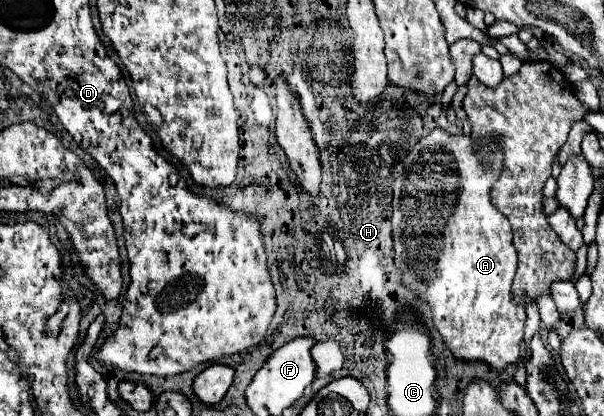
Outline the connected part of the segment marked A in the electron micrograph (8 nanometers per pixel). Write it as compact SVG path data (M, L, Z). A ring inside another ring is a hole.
M433 129L427 137L423 137L403 159L403 175L397 177L393 181L393 215L391 215L391 227L393 227L393 249L395 249L395 267L403 273L401 283L405 287L409 287L413 291L413 295L421 301L425 301L431 307L431 315L433 315L433 325L439 331L439 335L443 337L445 347L451 351L451 355L457 361L483 361L487 363L491 369L501 371L507 365L513 365L521 359L521 341L523 341L523 321L525 321L525 309L521 305L513 303L513 293L511 293L511 283L515 277L515 269L517 269L517 257L515 257L515 247L511 243L511 229L509 229L509 221L505 221L505 215L501 215L497 211L497 207L489 201L489 189L493 187L493 181L499 177L501 171L501 151L493 145L487 147L483 145L479 153L471 151L471 137L465 135L449 135L441 129ZM479 155L485 155L489 159L489 165L481 165L479 163Z

